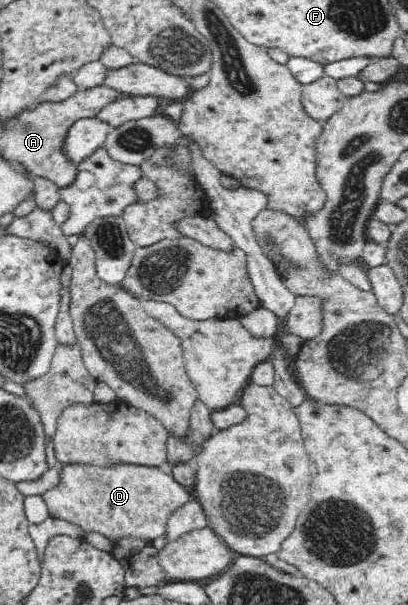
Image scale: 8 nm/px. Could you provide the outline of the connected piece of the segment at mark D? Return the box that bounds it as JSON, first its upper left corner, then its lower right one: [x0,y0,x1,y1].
[42,463,194,540]

